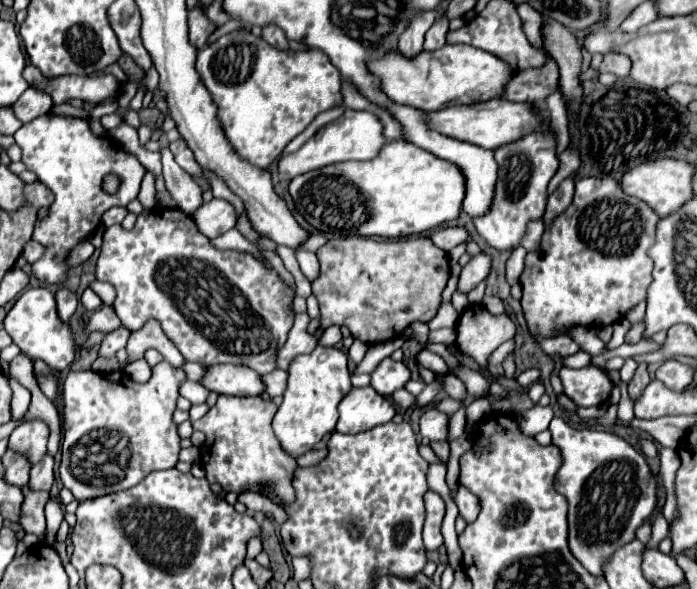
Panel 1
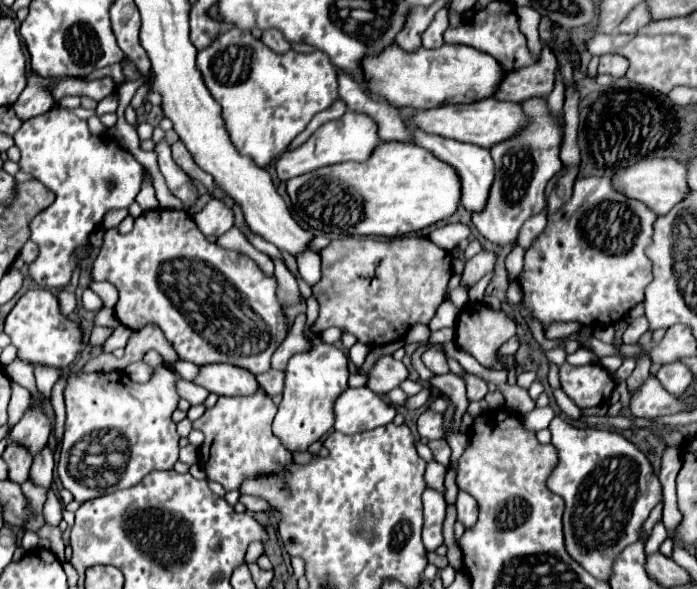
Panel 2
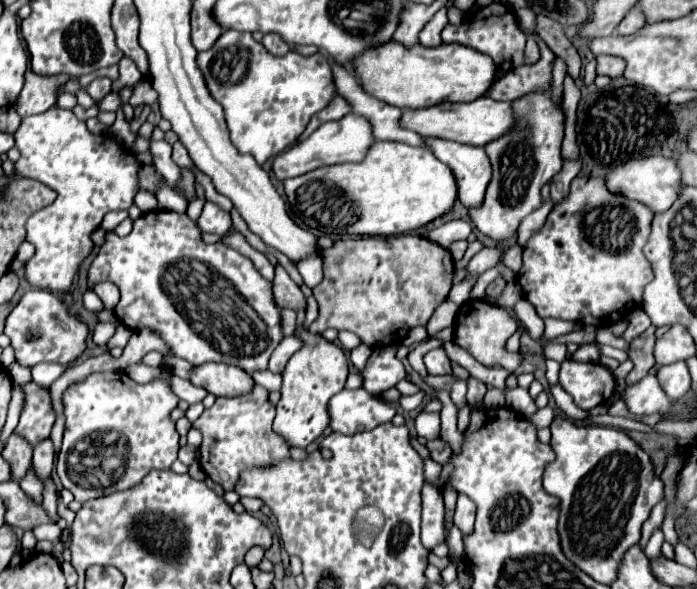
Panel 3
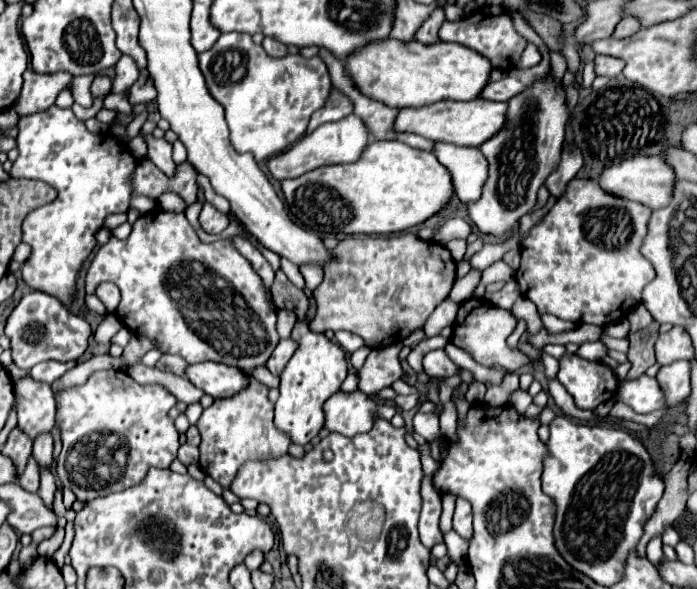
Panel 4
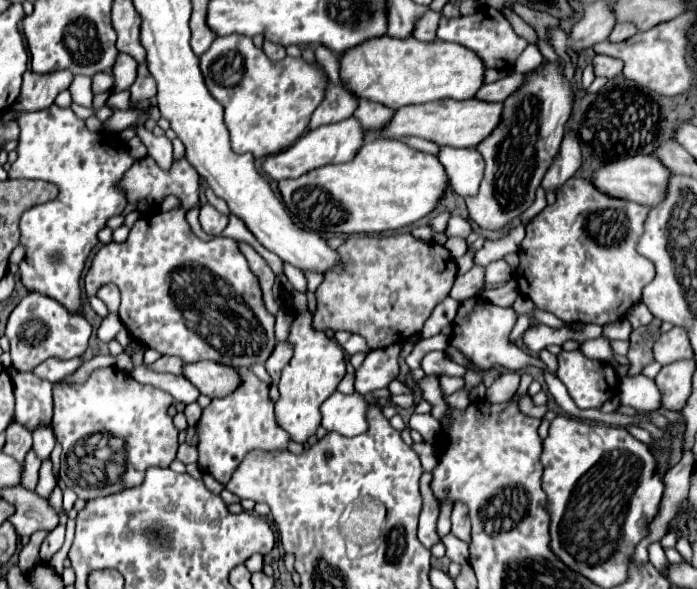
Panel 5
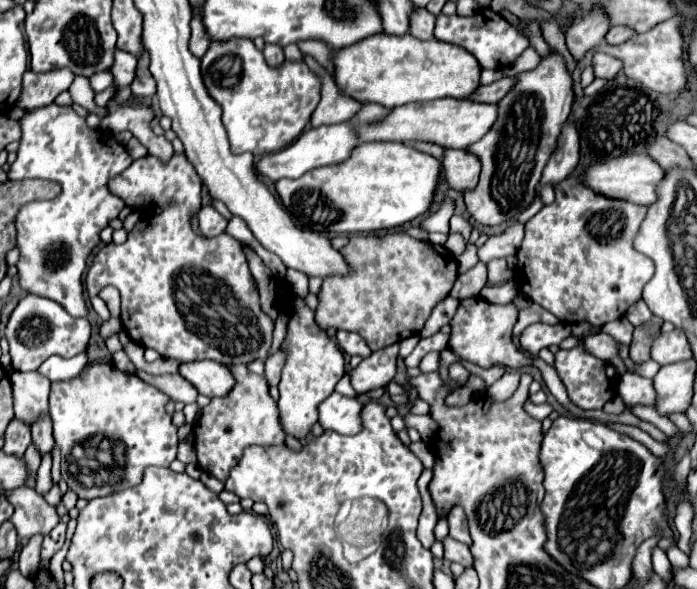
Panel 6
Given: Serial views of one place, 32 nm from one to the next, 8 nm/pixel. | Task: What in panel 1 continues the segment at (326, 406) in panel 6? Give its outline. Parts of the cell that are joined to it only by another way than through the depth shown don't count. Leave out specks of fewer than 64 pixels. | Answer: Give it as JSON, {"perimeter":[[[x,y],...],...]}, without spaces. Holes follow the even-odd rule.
{"perimeter":[[[370,386],[352,388],[344,400],[340,400],[336,430],[340,434],[358,434],[374,426],[386,424],[394,418],[396,408],[384,396]]]}

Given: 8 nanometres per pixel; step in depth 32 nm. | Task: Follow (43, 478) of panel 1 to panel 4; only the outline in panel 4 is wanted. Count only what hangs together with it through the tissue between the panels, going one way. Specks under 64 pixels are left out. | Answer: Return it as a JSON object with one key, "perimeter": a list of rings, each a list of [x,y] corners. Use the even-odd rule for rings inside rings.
{"perimeter":[[[44,432],[40,436],[34,438],[34,458],[38,460],[40,466],[50,466],[52,464],[52,448],[54,448],[54,440],[50,432]]]}

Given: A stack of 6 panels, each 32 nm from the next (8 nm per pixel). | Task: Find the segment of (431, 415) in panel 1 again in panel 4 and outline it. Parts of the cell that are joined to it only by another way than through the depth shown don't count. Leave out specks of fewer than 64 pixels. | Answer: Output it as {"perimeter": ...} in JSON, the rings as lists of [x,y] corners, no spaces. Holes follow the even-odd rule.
{"perimeter":[[[416,412],[416,416],[412,418],[412,426],[414,426],[414,432],[418,432],[426,442],[434,442],[440,438],[440,424],[436,414]]]}

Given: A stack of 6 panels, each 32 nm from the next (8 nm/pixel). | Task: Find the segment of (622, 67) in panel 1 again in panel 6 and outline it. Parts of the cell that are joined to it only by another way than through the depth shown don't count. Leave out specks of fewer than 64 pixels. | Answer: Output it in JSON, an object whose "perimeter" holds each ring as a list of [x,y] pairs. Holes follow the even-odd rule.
{"perimeter":[[[596,52],[594,58],[592,58],[592,68],[594,68],[594,74],[596,78],[604,78],[604,80],[612,80],[618,70],[622,68],[622,62],[618,58],[612,58],[608,54],[602,54],[602,52]]]}

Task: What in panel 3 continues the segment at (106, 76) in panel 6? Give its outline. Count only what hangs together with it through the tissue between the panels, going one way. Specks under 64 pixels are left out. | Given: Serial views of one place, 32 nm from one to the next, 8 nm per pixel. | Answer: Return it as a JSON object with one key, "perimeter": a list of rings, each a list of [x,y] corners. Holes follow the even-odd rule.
{"perimeter":[[[96,78],[90,86],[88,86],[88,94],[94,100],[102,100],[106,94],[110,94],[112,90],[112,80],[110,78]]]}

